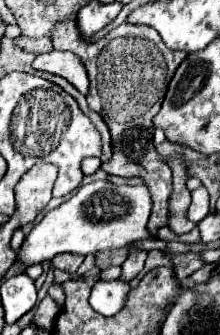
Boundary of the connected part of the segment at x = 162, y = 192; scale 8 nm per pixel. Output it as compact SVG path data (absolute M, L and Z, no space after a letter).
M76 17L56 23L56 27L52 29L52 45L54 49L62 51L66 51L68 47L68 51L76 53L82 59L90 77L90 93L86 97L88 105L92 111L102 115L112 133L114 155L108 163L102 165L102 169L110 175L140 177L144 181L154 201L152 219L148 221L148 233L156 237L156 231L168 225L170 219L168 199L172 193L172 171L166 163L160 161L160 155L156 153L152 141L152 117L160 111L162 99L166 95L166 87L170 81L168 67L172 67L174 73L188 53L168 49L160 35L156 35L156 31L152 31L150 27L128 23L114 27L106 37L98 41L90 41L84 39L80 29L76 27Z

